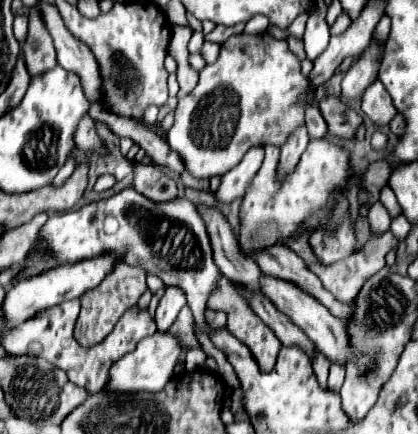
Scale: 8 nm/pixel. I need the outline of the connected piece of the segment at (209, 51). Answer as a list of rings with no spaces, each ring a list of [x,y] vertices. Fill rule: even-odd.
[[[205,42],[202,49],[201,54],[203,58],[205,58],[206,64],[212,64],[217,60],[219,52],[221,49],[220,44]]]

